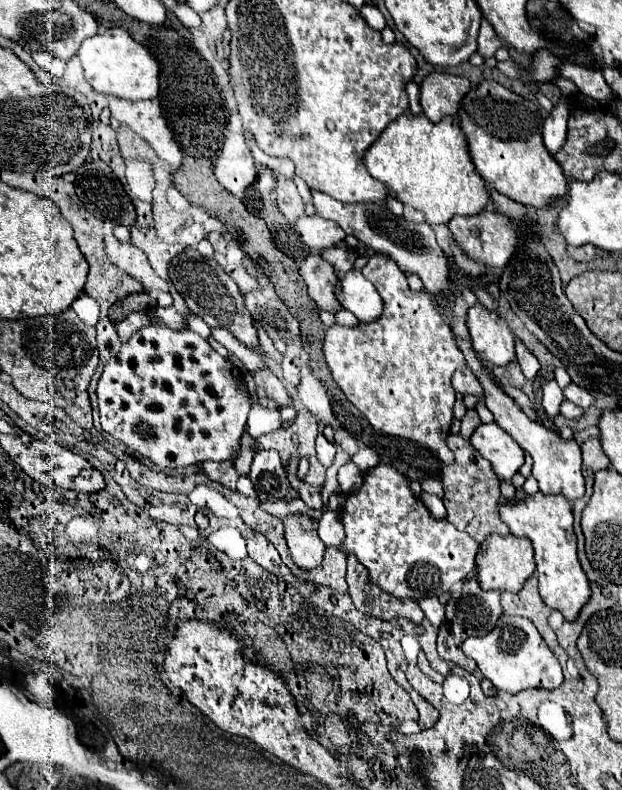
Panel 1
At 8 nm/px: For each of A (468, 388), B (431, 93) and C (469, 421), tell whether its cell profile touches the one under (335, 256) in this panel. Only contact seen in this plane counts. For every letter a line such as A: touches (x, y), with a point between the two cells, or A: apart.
A: apart
B: apart
C: apart

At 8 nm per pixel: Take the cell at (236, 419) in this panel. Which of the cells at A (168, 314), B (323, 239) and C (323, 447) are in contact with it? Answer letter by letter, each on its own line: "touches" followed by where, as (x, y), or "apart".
A: touches (170, 327)
B: apart
C: apart

